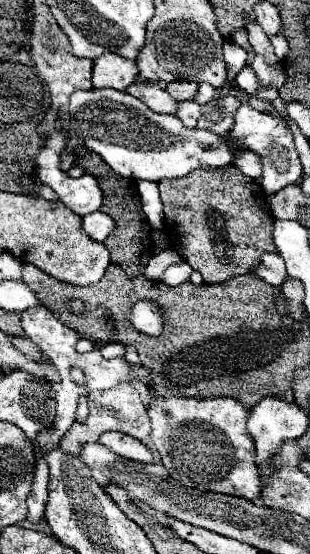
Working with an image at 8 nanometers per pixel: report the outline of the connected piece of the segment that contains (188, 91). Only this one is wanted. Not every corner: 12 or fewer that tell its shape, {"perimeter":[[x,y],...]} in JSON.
{"perimeter":[[171,82],[165,88],[175,100],[193,100],[195,82]]}

